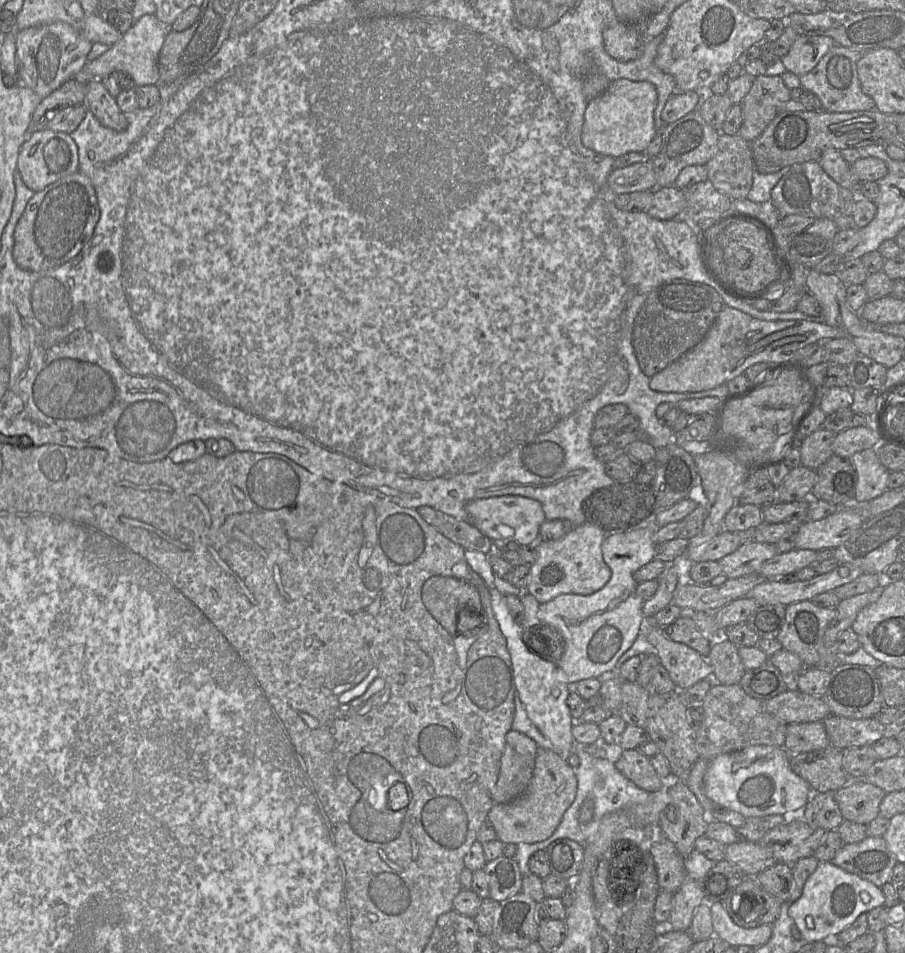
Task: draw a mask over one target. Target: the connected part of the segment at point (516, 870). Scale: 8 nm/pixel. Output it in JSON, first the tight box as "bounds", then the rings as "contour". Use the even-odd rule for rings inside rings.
{"bounds":[484,855,524,903],"contour":[[[501,855],[487,862],[484,871],[489,881],[489,898],[500,903],[522,892],[524,877],[515,859]]]}

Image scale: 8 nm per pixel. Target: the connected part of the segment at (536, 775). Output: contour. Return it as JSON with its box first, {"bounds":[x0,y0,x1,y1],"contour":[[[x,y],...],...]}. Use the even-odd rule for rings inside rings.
{"bounds":[487,749,577,844],"contour":[[[537,749],[535,767],[526,791],[505,804],[494,804],[487,819],[503,844],[537,843],[549,838],[560,824],[577,792],[575,768],[552,749]]]}

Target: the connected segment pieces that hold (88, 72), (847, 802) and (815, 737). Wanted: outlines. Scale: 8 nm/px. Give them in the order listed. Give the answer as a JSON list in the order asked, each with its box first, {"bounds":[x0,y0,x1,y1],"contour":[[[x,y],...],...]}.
[{"bounds":[72,14,167,86],"contour":[[[147,14],[137,20],[121,38],[100,57],[88,61],[72,79],[87,83],[93,79],[101,79],[105,75],[124,71],[130,74],[136,86],[157,85],[159,83],[158,57],[167,34],[154,14]]]},{"bounds":[834,780,886,825],"contour":[[[851,780],[834,792],[835,800],[845,820],[868,825],[879,814],[886,791],[863,780]]]},{"bounds":[783,721,830,754],"contour":[[[823,721],[787,724],[783,747],[789,754],[822,750],[828,746],[830,741]]]}]

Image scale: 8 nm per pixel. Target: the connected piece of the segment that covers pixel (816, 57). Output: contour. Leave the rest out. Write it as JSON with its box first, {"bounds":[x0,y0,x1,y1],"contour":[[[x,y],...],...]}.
{"bounds":[781,35,835,77],"contour":[[[799,35],[781,60],[788,72],[800,77],[814,69],[835,44],[829,36]]]}

